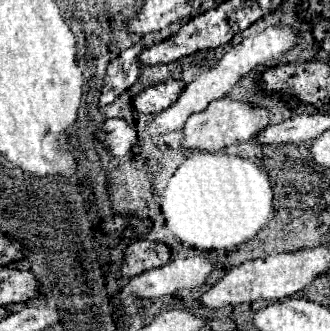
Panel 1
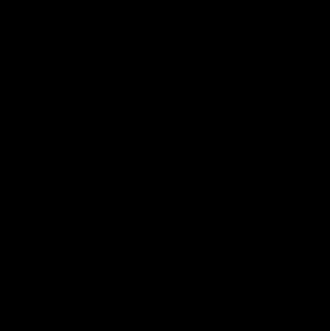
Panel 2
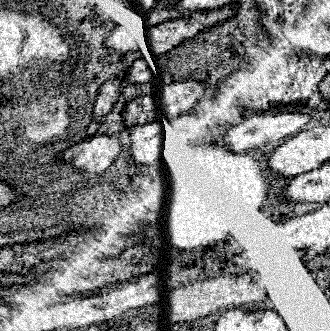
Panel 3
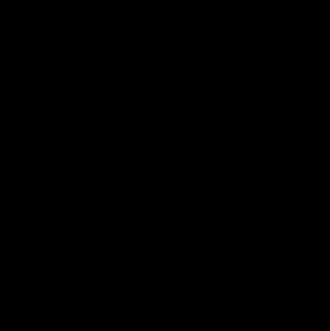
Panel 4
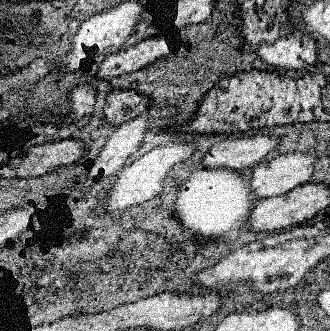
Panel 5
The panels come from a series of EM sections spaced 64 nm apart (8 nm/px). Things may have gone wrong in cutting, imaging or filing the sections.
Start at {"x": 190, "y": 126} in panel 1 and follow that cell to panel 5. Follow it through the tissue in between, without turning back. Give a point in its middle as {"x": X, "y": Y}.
{"x": 142, "y": 181}

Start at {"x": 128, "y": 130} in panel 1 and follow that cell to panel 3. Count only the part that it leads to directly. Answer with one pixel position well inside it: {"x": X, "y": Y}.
{"x": 99, "y": 152}

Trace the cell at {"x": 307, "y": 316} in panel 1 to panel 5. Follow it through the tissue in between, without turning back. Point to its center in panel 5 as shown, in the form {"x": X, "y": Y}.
{"x": 243, "y": 329}

